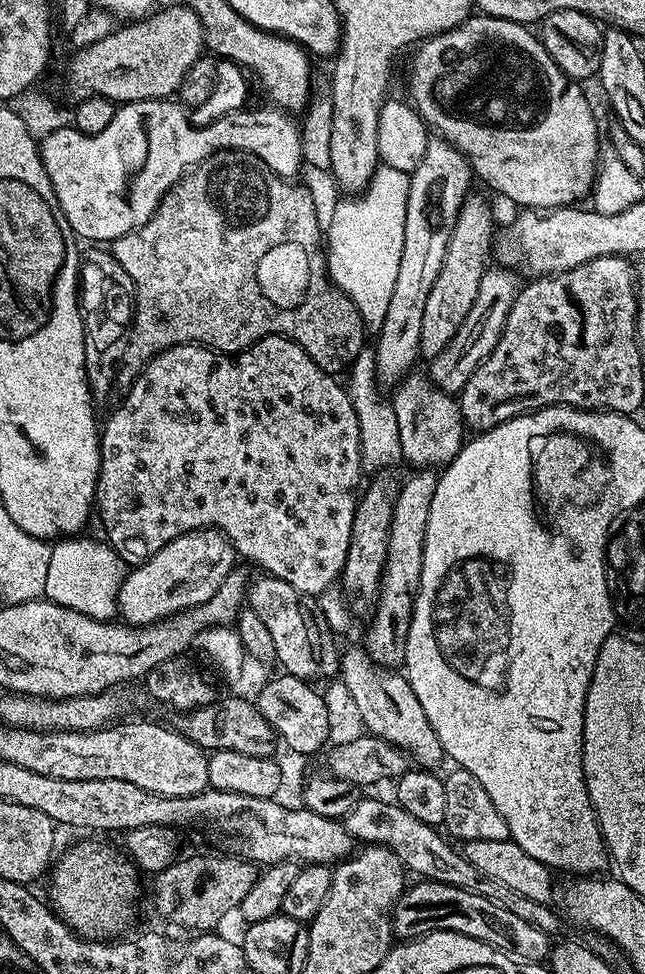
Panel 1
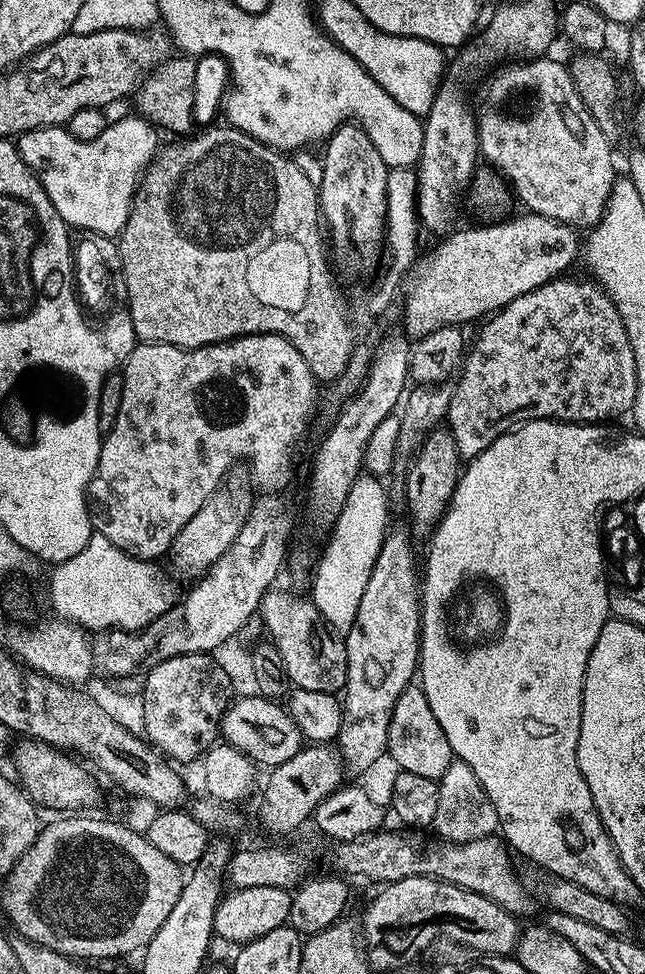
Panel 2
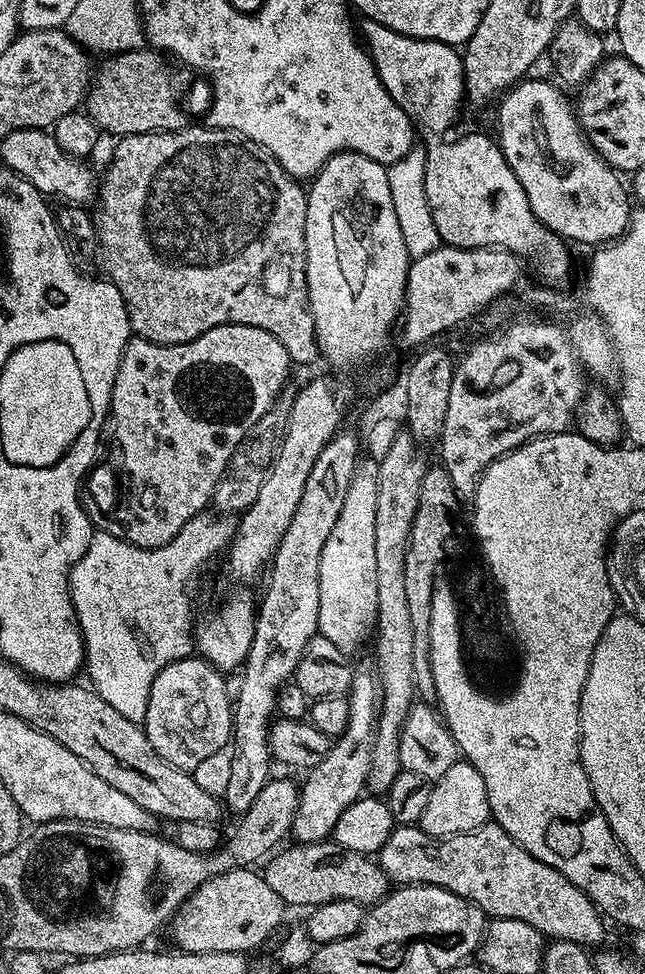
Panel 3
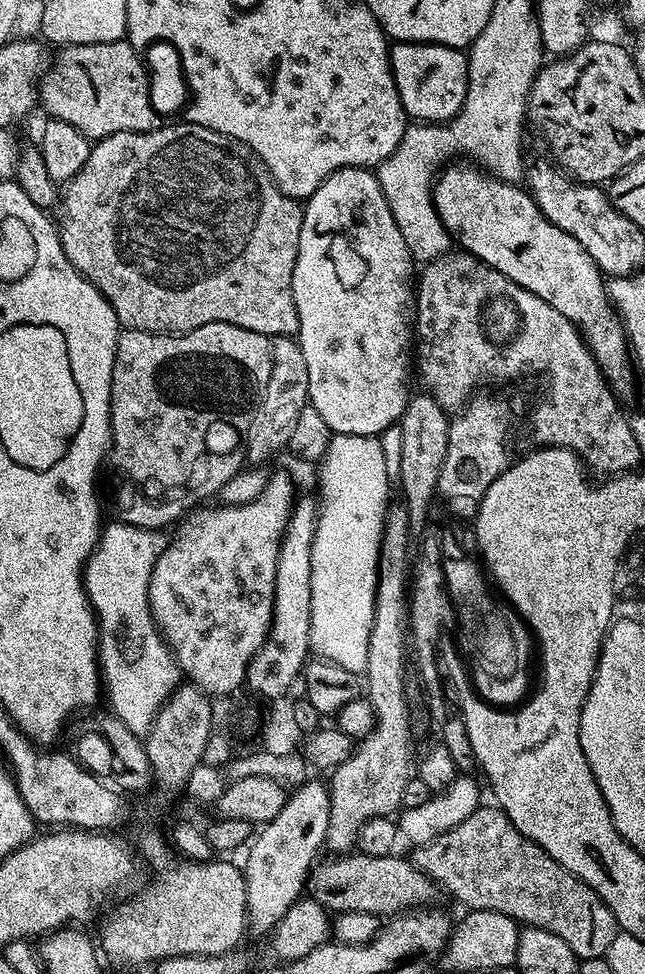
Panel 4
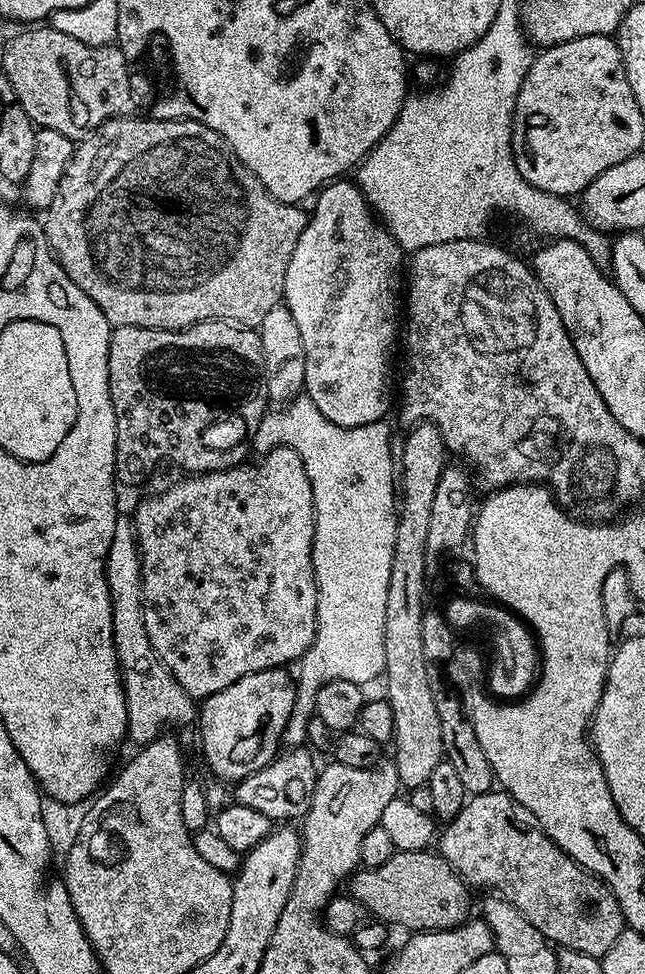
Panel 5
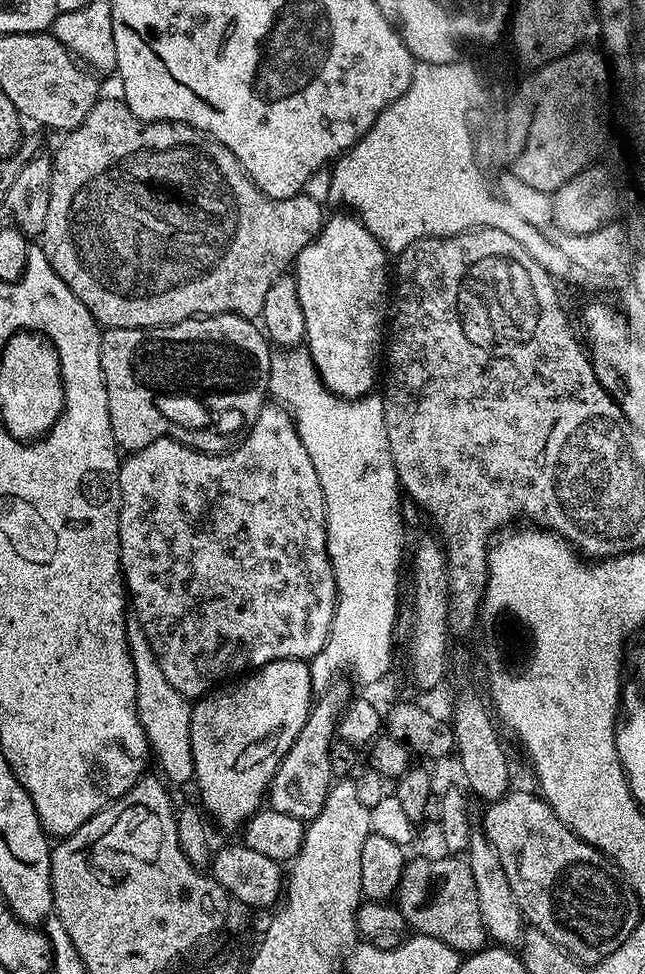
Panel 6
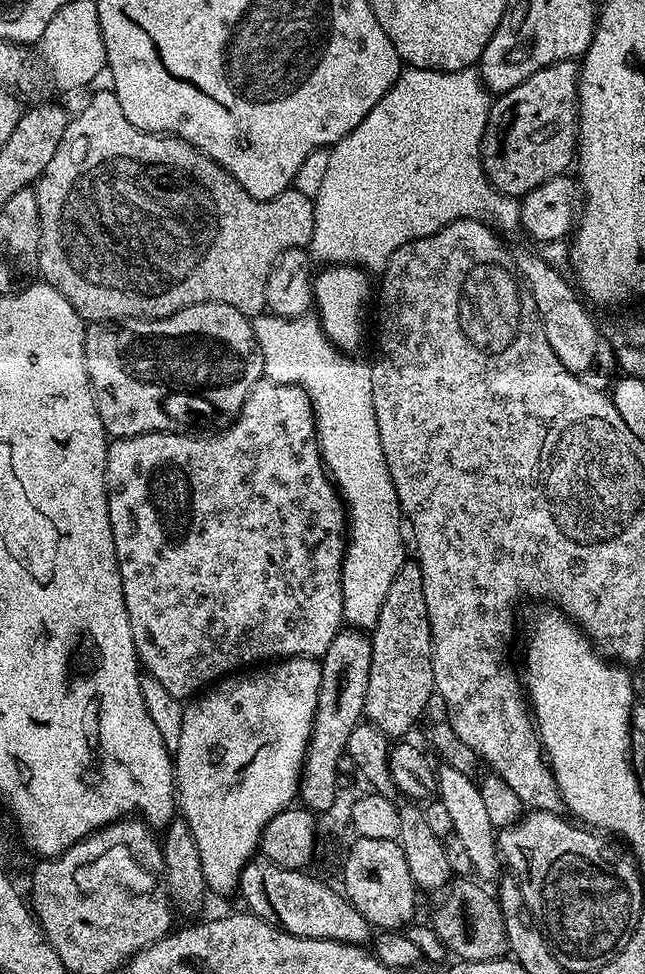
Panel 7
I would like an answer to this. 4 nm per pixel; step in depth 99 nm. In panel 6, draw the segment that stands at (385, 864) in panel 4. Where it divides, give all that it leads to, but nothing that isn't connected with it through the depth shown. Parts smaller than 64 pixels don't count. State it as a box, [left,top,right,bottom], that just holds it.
[394,854,490,954]

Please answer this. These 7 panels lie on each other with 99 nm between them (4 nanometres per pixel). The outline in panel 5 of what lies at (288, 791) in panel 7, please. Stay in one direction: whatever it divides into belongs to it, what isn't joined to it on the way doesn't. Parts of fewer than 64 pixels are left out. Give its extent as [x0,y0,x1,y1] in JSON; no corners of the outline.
[198,667,297,782]

